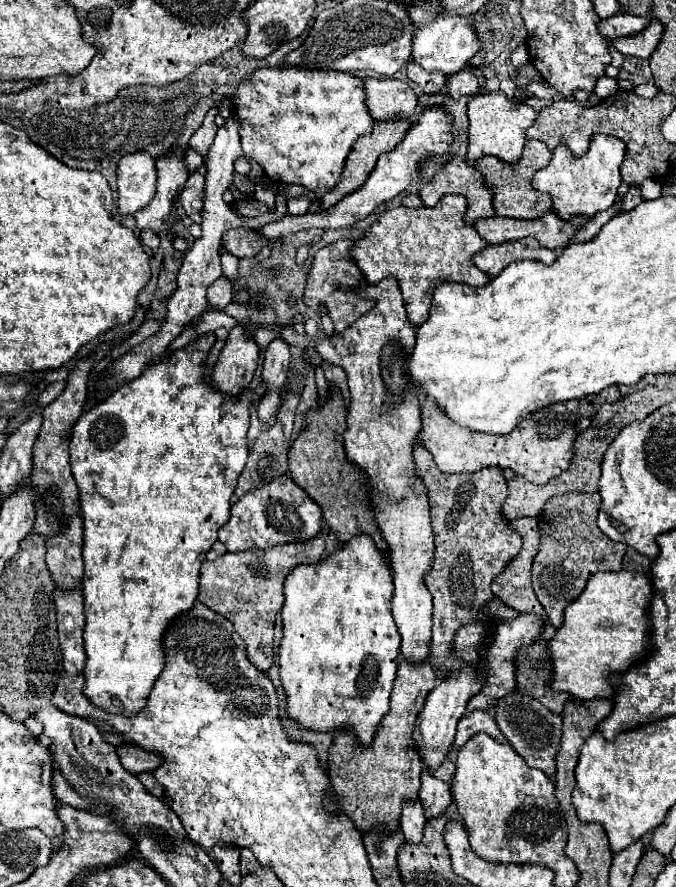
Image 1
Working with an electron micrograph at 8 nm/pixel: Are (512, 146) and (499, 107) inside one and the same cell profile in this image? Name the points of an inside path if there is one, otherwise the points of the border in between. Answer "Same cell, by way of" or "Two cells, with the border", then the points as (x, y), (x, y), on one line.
Same cell, by way of (508, 128)

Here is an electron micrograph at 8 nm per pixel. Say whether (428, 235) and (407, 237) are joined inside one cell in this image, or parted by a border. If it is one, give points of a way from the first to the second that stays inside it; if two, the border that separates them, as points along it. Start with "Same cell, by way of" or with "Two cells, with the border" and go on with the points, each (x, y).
Same cell, by way of (421, 236), (412, 241)

